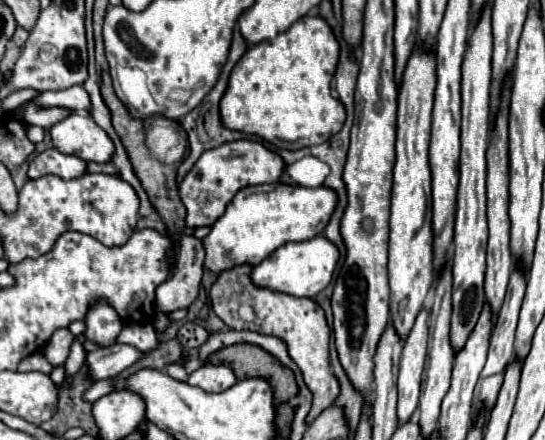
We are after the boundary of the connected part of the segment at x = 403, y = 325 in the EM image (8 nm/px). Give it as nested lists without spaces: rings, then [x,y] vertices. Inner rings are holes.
[[[419,45],[415,47],[415,57],[403,73],[403,89],[399,89],[399,109],[397,109],[397,163],[391,195],[391,235],[389,235],[389,287],[391,287],[391,323],[401,343],[407,339],[415,317],[423,309],[427,291],[435,281],[435,271],[431,269],[431,169],[429,169],[429,139],[431,139],[431,111],[435,93],[435,59],[419,57]]]

